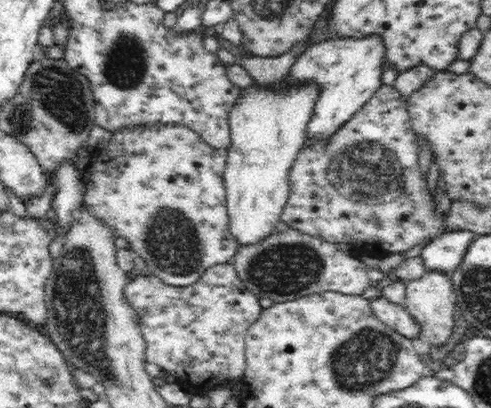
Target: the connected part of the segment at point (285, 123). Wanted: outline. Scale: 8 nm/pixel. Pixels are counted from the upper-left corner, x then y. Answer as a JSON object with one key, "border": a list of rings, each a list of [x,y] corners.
{"border":[[[247,86],[228,112],[228,126],[231,142],[226,153],[224,185],[226,186],[227,217],[229,231],[237,241],[237,248],[258,243],[267,238],[276,224],[281,221],[283,208],[289,196],[289,174],[294,160],[304,147],[307,122],[310,122],[315,102],[320,97],[319,86],[295,86],[287,92],[263,90],[257,86]]]}

